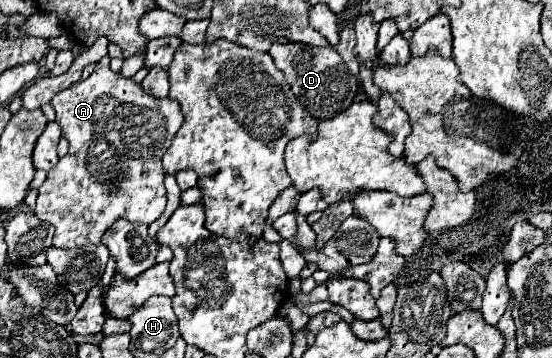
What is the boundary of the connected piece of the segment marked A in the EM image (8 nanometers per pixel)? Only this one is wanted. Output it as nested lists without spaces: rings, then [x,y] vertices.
[[[103,56],[87,80],[79,80],[53,96],[51,106],[57,112],[61,134],[69,140],[67,156],[59,158],[55,168],[49,170],[47,180],[39,188],[35,216],[55,226],[53,246],[75,248],[87,242],[99,244],[105,230],[117,220],[139,224],[155,222],[165,210],[165,186],[161,156],[171,146],[173,136],[183,124],[183,112],[177,100],[155,100],[147,96],[131,78],[111,72],[109,58]]]

